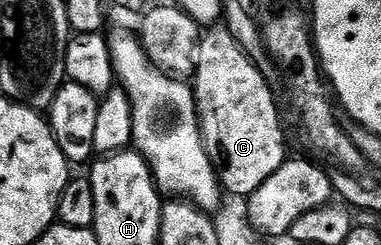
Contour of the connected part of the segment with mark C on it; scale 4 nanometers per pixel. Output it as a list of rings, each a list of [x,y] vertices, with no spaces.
[[[212,28],[199,40],[194,93],[200,139],[221,187],[232,194],[253,194],[286,160],[284,134],[276,119],[272,94],[256,71],[257,63],[244,54],[227,29]]]

